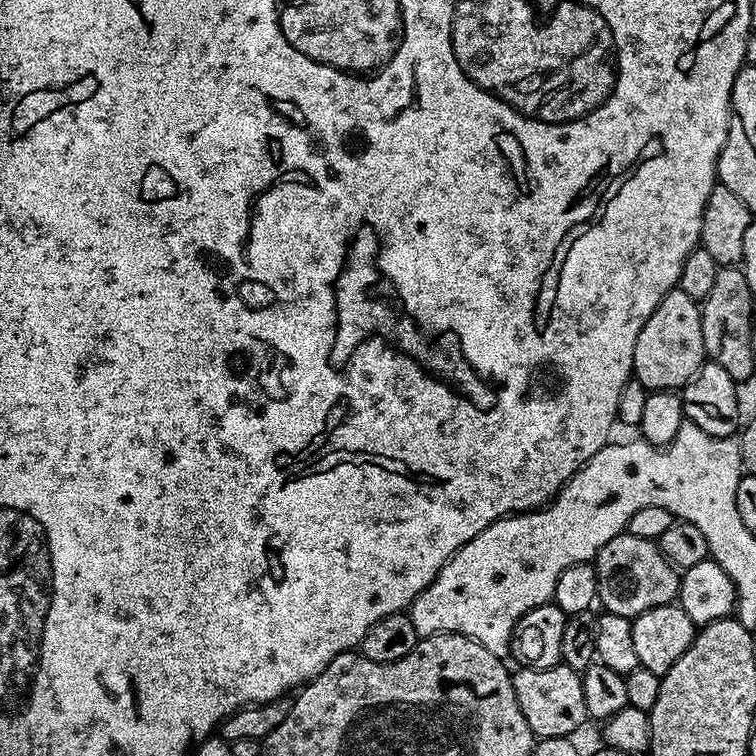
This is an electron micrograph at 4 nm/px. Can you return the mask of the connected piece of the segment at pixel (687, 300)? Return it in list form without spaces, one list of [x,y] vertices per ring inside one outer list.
[[[674,287],[662,298],[654,314],[650,314],[634,342],[633,377],[649,392],[670,392],[689,384],[704,363],[700,304],[680,287]]]

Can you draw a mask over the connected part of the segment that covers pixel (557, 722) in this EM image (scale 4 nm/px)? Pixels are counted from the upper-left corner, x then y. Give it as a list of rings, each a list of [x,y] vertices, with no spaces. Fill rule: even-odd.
[[[563,662],[552,668],[521,667],[512,678],[514,694],[518,698],[518,706],[530,726],[533,737],[547,738],[549,736],[571,737],[589,719],[586,710],[586,694],[584,693],[584,678]]]

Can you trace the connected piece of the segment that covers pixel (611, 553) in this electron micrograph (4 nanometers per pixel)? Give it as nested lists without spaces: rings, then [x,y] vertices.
[[[627,530],[610,538],[595,558],[598,590],[596,595],[603,611],[633,617],[654,606],[666,606],[680,595],[681,573],[662,554],[659,543],[646,538],[634,538]]]

